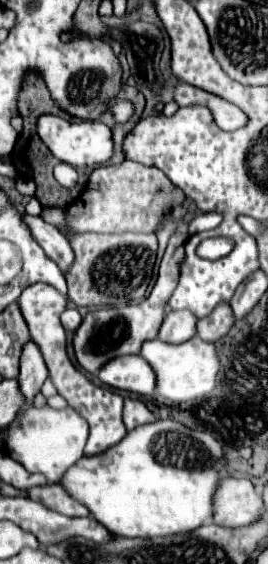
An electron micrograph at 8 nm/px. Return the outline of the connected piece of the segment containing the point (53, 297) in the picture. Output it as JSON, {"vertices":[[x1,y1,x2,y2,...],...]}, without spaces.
{"vertices":[[31,284,29,288,23,290,21,298,19,298,19,308,21,314,29,326,31,332,31,340,39,346,45,364,49,368,49,378,55,384,57,392,67,400,67,404,77,410,89,424,91,434,85,446,85,456,97,456,103,454,107,448,115,446,125,434,125,424,121,420,121,410,123,410,123,398,111,390,99,388,95,384,91,384,67,358,67,350,65,350,65,330,59,322,59,314,65,310,67,306,67,298,61,296,53,286,49,284]]}

